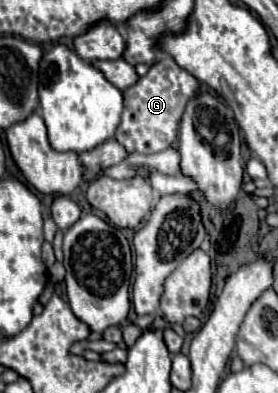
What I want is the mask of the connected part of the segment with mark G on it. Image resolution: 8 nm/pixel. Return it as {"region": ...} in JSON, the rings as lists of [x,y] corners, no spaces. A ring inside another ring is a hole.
{"region":[[[163,53],[159,59],[161,61],[151,65],[145,77],[139,77],[135,85],[123,91],[125,109],[121,125],[115,131],[115,141],[121,143],[127,153],[151,155],[175,145],[183,109],[199,89],[199,81],[189,71],[179,67],[171,55]]]}

